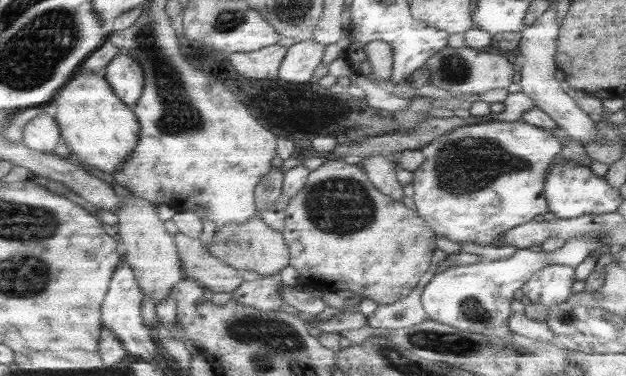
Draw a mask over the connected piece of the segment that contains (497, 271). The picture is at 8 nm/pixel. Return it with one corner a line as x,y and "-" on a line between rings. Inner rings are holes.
573,237
551,252
517,249
515,254
503,260
480,261
475,264
455,265
435,272
421,293
421,304
429,320
489,338
510,340
514,334
509,330
508,318
512,315
513,293
517,292
532,274
550,264
570,266
574,269
604,242
595,237

